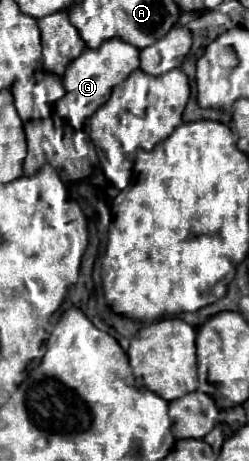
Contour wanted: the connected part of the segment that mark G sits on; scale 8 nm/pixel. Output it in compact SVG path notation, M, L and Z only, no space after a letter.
M111 38L101 44L97 50L85 50L77 62L71 62L63 75L63 86L67 90L65 98L55 103L56 113L75 130L81 128L83 122L93 116L93 112L103 106L113 86L121 84L133 70L139 68L139 50L135 46L129 46L127 42L121 42L119 38Z

